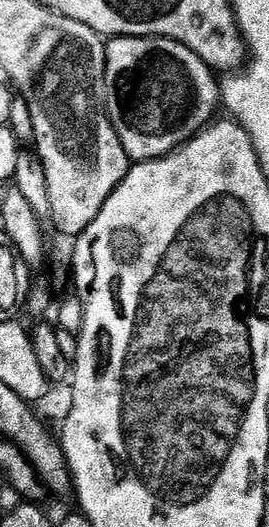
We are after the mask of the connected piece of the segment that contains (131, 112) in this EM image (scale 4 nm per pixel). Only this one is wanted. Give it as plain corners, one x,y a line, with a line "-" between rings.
113,37
106,42
107,47
107,72
109,74
109,88
107,90
107,113
111,117
113,127
125,147
128,157
132,162
156,161
158,157
166,157
168,153
174,153
180,145
187,144
191,138
203,132
208,125
212,124
216,116
215,108
218,110
221,105
221,85
217,80
216,74
206,65
199,56
189,47
181,43
171,41
168,37

